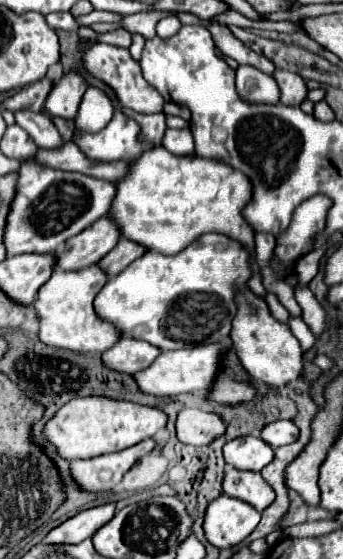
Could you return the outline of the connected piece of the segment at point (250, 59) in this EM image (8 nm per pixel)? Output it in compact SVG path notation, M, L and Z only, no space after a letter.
M212 24L212 26L208 26L208 28L210 28L210 32L212 32L212 36L214 36L216 44L218 44L218 48L220 48L226 56L238 60L238 64L258 68L260 72L264 72L264 74L268 74L268 76L274 74L274 64L270 64L270 60L266 60L264 56L258 56L256 52L250 52L242 42L234 40L234 36L230 34L228 28L222 28L222 26L216 26L216 24Z

